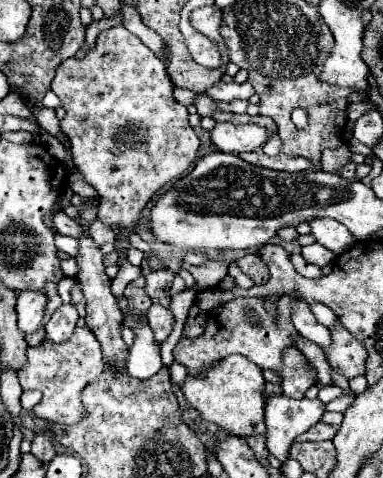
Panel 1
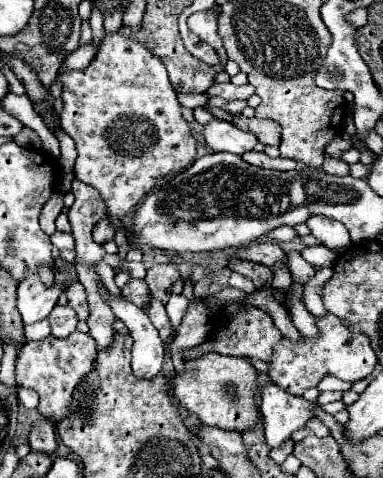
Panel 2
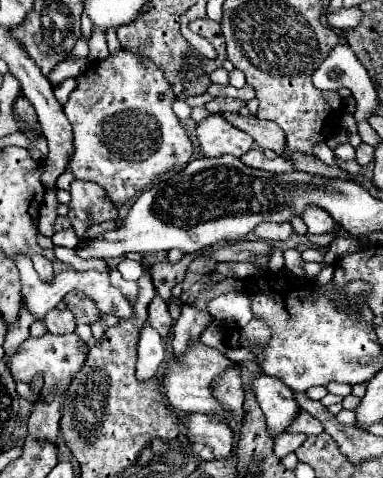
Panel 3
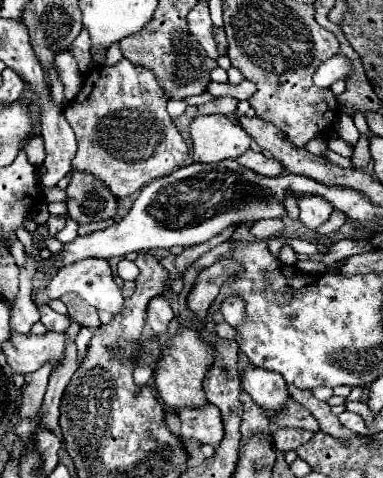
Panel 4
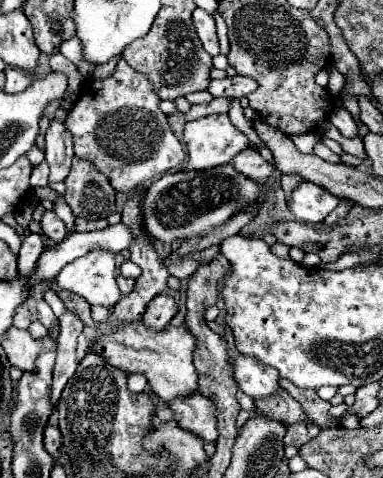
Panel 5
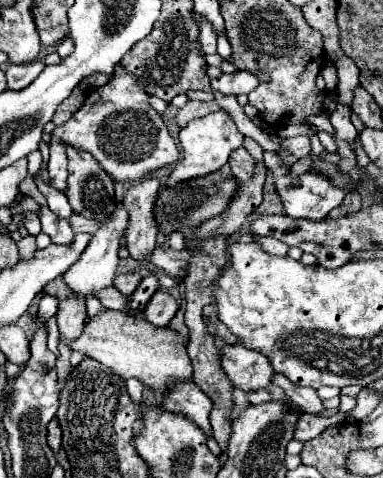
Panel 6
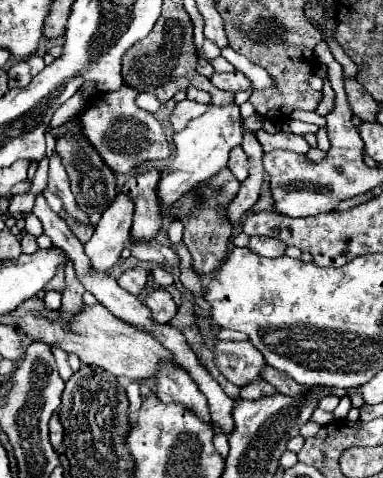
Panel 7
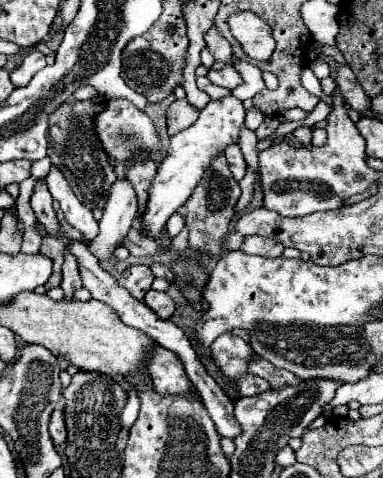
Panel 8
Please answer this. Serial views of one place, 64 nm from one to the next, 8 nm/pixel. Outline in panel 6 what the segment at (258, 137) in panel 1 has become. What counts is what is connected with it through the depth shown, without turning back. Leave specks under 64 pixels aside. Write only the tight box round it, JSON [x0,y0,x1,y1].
[166,110,244,186]

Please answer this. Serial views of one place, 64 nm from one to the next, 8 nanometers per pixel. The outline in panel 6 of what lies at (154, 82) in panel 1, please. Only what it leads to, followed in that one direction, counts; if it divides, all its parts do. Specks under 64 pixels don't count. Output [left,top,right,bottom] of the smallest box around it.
[52,66,180,182]

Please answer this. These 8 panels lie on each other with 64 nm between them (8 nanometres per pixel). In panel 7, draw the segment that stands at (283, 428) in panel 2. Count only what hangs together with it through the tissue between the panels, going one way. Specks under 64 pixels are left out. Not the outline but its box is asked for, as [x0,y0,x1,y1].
[214,340,264,386]

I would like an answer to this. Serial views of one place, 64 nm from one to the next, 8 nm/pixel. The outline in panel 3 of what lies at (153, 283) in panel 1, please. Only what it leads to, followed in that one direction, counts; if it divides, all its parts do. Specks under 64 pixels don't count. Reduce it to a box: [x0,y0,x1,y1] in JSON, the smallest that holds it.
[152,248,208,300]

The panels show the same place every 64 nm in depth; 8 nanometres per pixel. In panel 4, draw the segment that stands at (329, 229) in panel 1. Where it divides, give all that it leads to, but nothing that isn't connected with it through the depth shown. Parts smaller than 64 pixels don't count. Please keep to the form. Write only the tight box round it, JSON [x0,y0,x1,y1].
[298,194,334,230]

